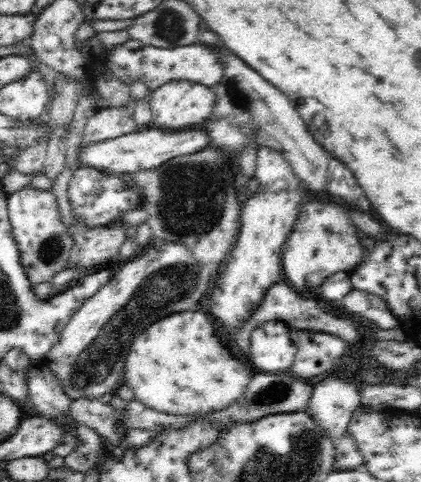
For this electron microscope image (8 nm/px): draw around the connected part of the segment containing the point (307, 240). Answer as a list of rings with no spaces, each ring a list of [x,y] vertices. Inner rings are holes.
[[[327,197],[324,202],[310,202],[304,210],[310,214],[306,224],[295,225],[289,238],[281,249],[281,270],[286,281],[299,291],[315,293],[329,277],[339,272],[352,272],[358,264],[366,260],[370,245],[363,244],[364,239],[357,226],[352,224],[350,212],[344,208],[342,200]]]

